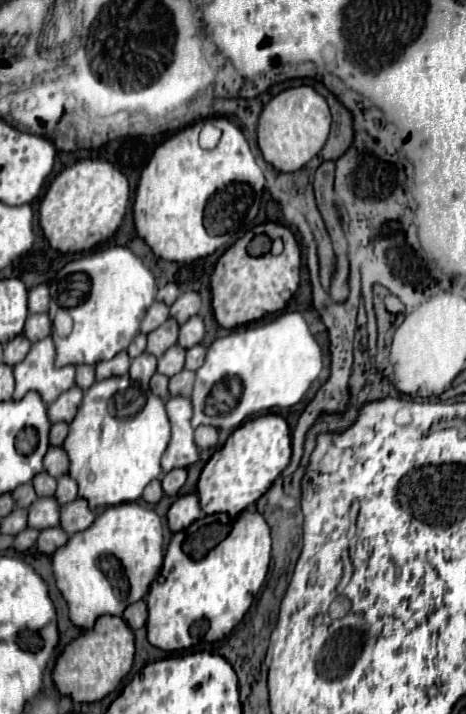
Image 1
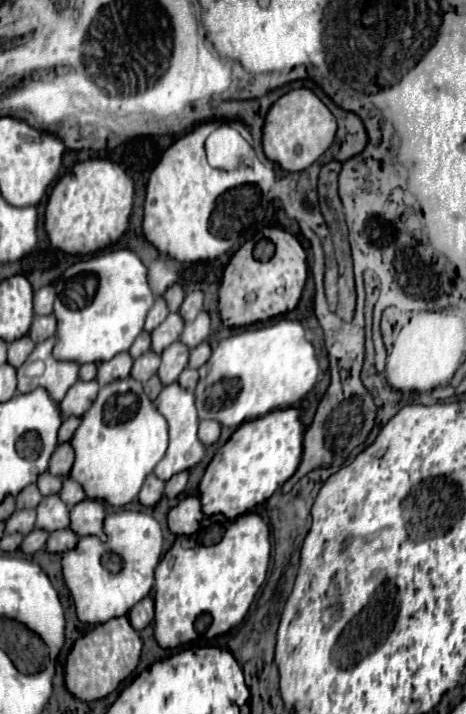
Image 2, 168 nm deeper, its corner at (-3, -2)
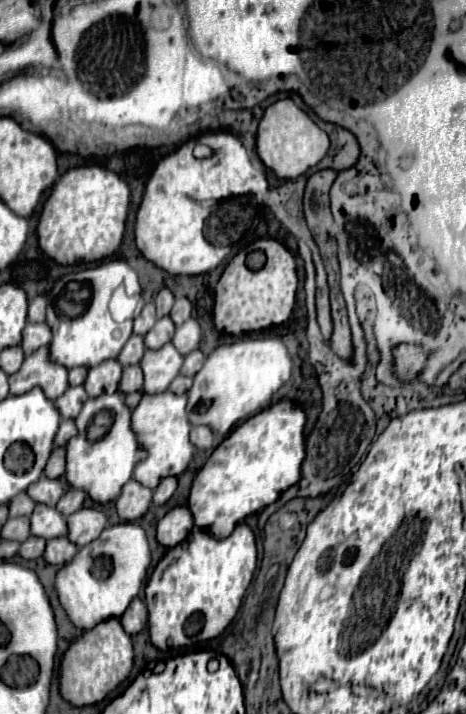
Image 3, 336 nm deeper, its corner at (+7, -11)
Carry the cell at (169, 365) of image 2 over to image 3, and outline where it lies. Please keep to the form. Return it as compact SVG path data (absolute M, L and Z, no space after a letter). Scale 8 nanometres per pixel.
M164 344L158 350L146 350L140 366L144 370L144 392L158 394L168 390L170 382L180 374L184 356L174 344Z

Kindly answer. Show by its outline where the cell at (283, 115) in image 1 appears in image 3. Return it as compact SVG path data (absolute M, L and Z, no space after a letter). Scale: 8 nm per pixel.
M290 98L278 100L272 106L266 108L258 134L256 134L256 152L260 160L278 176L284 180L298 178L308 168L316 166L328 152L328 134L318 128L312 118L300 110Z

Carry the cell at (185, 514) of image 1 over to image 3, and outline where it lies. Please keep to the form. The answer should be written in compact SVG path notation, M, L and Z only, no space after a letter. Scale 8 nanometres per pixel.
M176 506L158 522L158 542L166 548L172 548L188 536L192 526L194 522L190 510L186 506Z

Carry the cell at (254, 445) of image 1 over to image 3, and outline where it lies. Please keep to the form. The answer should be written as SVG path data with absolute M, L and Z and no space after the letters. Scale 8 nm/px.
M280 400L230 432L194 478L188 498L194 524L226 538L240 520L272 504L286 488L296 484L304 460L304 424L304 412L290 400Z

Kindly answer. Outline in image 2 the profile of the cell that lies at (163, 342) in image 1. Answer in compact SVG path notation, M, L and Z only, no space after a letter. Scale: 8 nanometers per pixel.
M170 313L164 319L164 323L160 323L152 331L152 351L156 351L160 355L164 347L178 341L178 337L182 335L182 329L184 329L184 319L180 319L178 313Z

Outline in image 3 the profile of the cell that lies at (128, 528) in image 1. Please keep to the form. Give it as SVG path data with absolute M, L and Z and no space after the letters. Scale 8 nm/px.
M122 522L104 528L104 532L94 542L78 548L76 556L58 570L56 592L60 604L72 624L82 630L90 630L98 622L118 618L128 608L132 598L140 592L148 566L150 546L140 524Z

